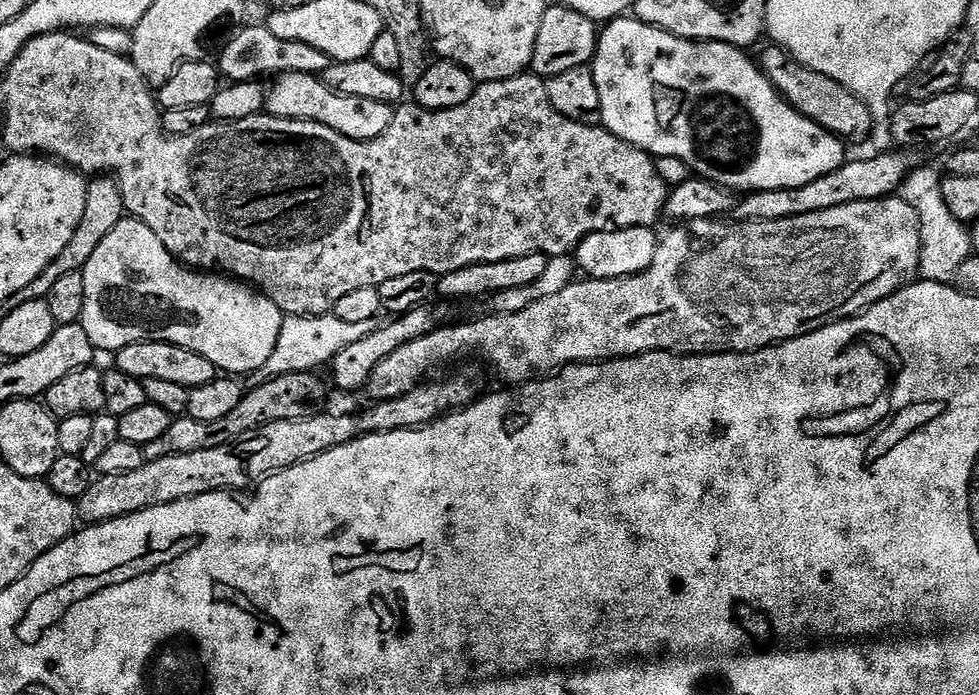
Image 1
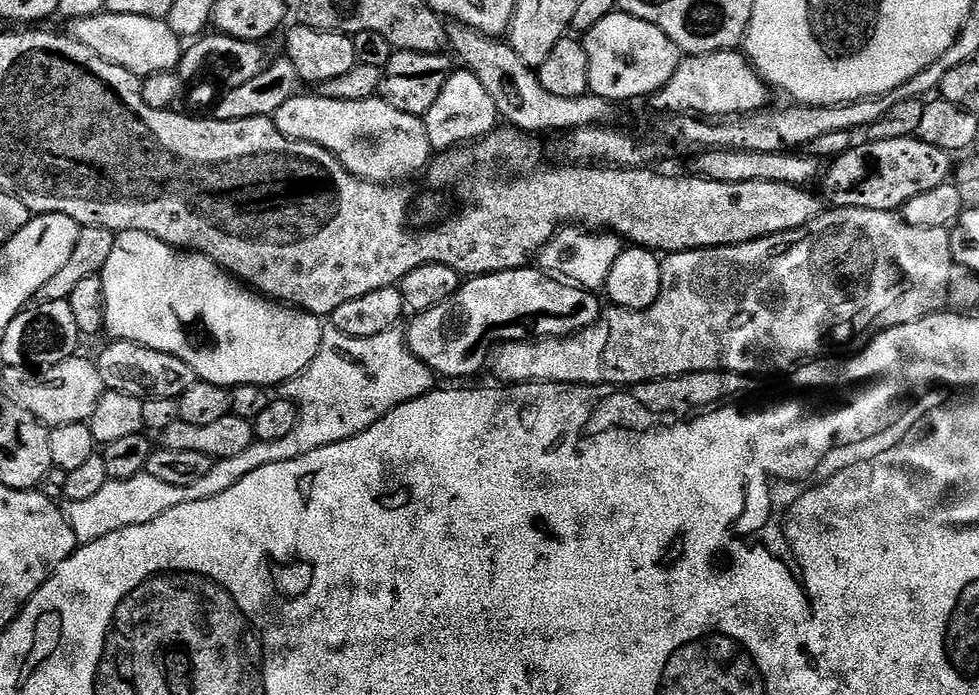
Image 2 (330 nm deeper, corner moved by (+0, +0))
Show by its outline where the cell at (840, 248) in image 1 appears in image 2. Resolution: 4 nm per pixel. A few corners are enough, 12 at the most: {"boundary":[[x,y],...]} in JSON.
{"boundary":[[832,208],[669,252],[504,386],[780,372],[941,311],[948,228]]}

